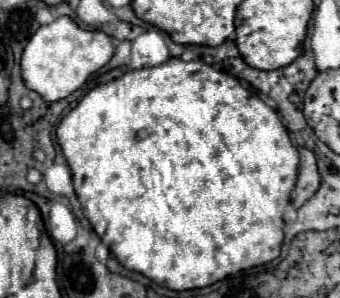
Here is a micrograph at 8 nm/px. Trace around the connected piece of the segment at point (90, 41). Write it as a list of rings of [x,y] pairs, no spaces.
[[[58,17],[42,25],[28,41],[22,53],[22,79],[28,89],[36,91],[44,101],[60,101],[86,83],[86,79],[104,67],[114,55],[114,45],[104,31],[88,31],[78,27],[70,17]]]

